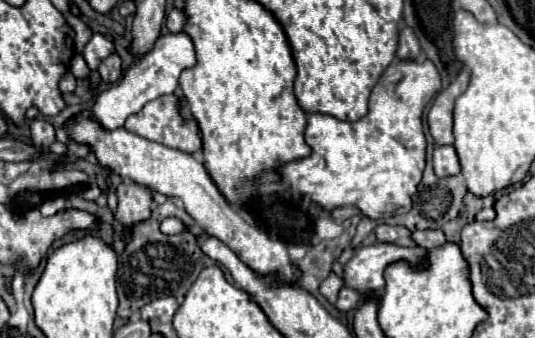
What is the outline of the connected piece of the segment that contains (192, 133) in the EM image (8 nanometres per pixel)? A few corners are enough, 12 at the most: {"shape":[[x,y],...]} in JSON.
{"shape":[[161,96],[125,120],[147,140],[195,152],[201,136],[177,96]]}

